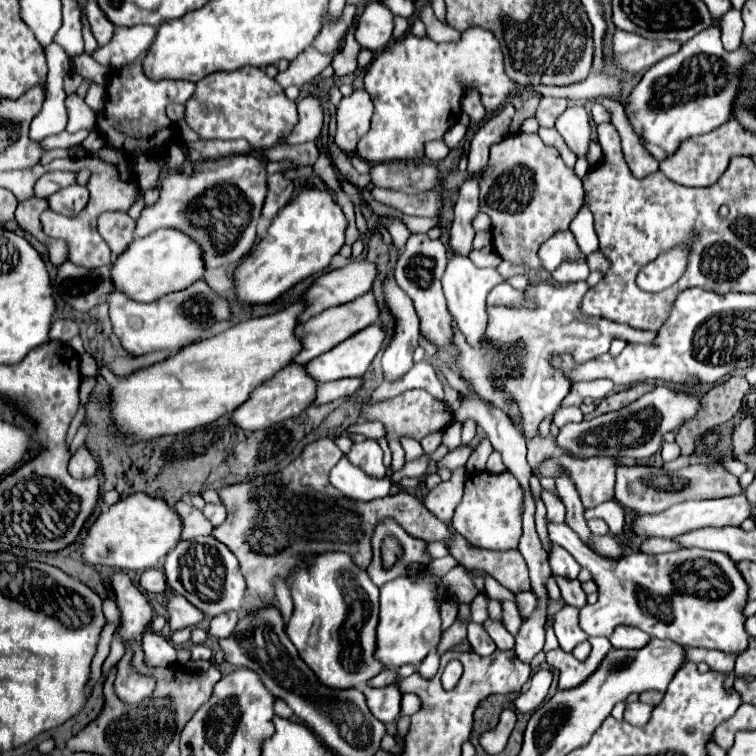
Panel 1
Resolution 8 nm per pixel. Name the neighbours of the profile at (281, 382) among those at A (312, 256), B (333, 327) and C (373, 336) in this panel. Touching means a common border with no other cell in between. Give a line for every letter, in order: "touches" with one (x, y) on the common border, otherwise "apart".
A: apart
B: touches (296, 363)
C: touches (309, 375)

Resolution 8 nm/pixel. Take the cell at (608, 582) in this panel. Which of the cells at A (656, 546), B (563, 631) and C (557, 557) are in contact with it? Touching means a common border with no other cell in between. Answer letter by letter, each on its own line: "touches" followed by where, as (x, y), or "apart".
A: touches (659, 552)
B: touches (578, 624)
C: touches (567, 551)

